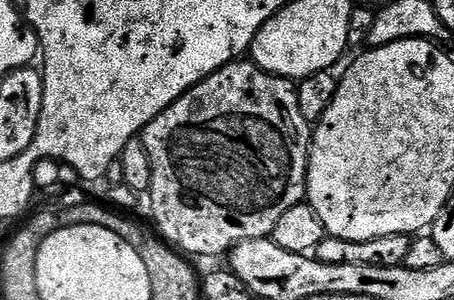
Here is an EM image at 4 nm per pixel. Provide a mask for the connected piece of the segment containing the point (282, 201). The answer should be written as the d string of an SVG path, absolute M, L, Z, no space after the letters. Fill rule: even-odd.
M251 61L227 63L225 67L191 87L182 97L178 97L178 101L174 101L158 117L154 117L154 121L150 121L150 125L142 132L146 153L150 153L152 166L150 198L152 198L152 215L156 218L155 230L171 246L188 257L220 254L223 256L247 239L269 238L274 225L278 225L282 213L286 213L286 209L294 209L294 205L305 202L308 193L308 158L312 147L312 133L313 128L306 121L306 117L302 117L302 109L298 109L298 93L293 80L263 71Z

